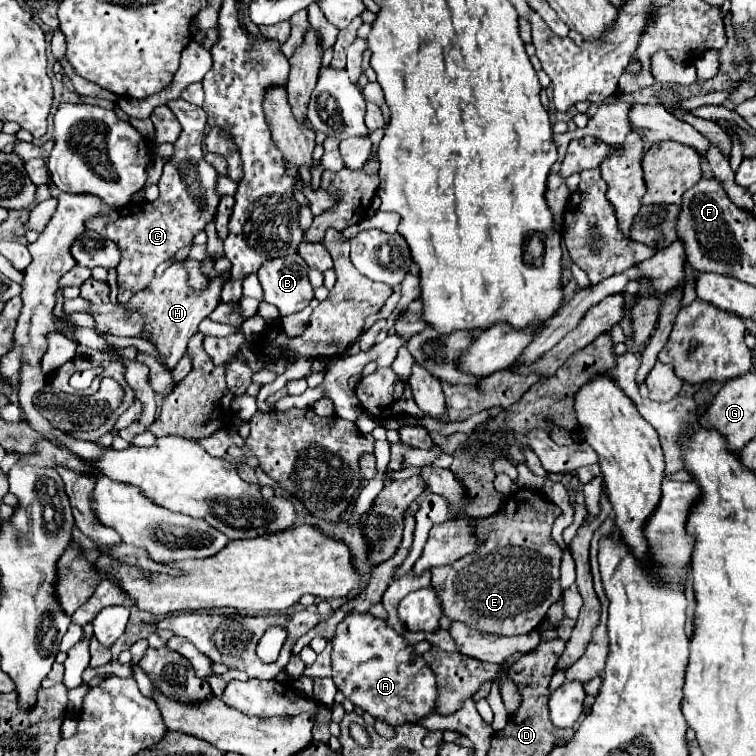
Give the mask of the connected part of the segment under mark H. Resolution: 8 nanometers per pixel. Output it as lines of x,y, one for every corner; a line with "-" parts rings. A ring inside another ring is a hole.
174,262
164,270
160,278
154,278
144,290
136,292
124,304
112,304
108,284
93,277
86,280
86,284
82,284
80,298
90,302
90,308
86,312
94,318
96,322
94,330
98,334
144,338
156,348
164,366
172,370
178,364
178,360
184,356
190,336
198,332
198,324
218,306
222,286
224,282
216,278
208,282
208,288
204,292
192,292
188,286
188,274
184,266

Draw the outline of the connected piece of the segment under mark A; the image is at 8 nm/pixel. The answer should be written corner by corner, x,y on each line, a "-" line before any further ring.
350,612
338,626
332,644
332,680
356,708
390,724
420,724
436,712
436,676
402,634
370,612

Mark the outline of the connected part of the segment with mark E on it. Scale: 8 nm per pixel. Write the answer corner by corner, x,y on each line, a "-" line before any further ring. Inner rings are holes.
518,490
514,496
508,498
502,512
490,516
488,520
482,520
482,532
486,532
486,542
482,542
482,548
478,548
474,556
464,556
462,560
456,560
448,566
436,566
432,572
432,586
438,592
444,616
474,626
478,630
498,632
502,636
518,636
532,632
544,620
548,608
562,598
562,550
550,536
552,524
560,514
562,510
550,500
544,500
540,494
532,490

